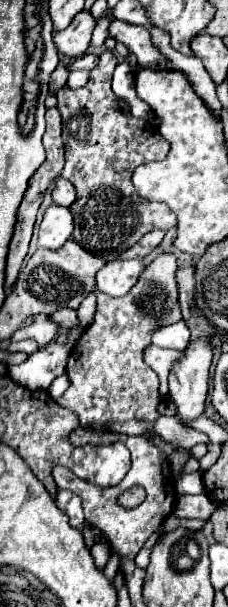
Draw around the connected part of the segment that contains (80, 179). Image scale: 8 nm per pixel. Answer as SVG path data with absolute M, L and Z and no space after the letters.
M111 50L101 54L99 66L91 70L91 80L83 88L67 88L55 92L59 112L63 118L65 168L61 172L75 190L77 200L71 204L75 218L73 238L85 250L105 260L115 260L129 250L145 232L155 228L169 230L177 226L177 216L161 202L141 198L131 182L133 170L141 164L165 160L169 142L161 138L159 130L143 118L131 116L129 108L113 94L111 76L117 58Z

